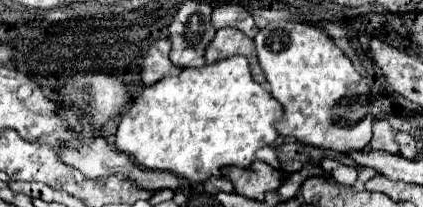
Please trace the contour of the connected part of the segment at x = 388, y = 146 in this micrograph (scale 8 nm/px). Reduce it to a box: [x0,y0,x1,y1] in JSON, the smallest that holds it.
[371,119,399,155]

